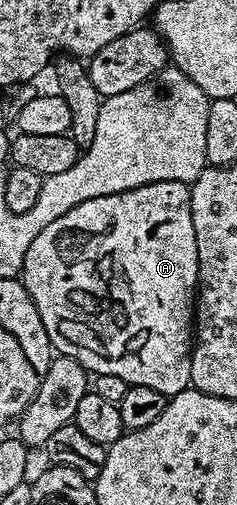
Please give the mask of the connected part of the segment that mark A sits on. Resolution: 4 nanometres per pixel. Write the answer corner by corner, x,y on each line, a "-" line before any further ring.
157,182
132,188
128,192
116,192
112,196
96,196
76,204
72,212
64,212
60,220
52,220
24,256
20,275
22,287
30,293
30,299
40,312
40,320
50,337
50,345
61,357
76,360
91,375
107,374
120,376
131,386
156,388
156,392
173,396
191,385
192,372
192,335
196,330
196,291
198,288
198,253
196,252
196,228
192,228
192,204
190,186
184,182

